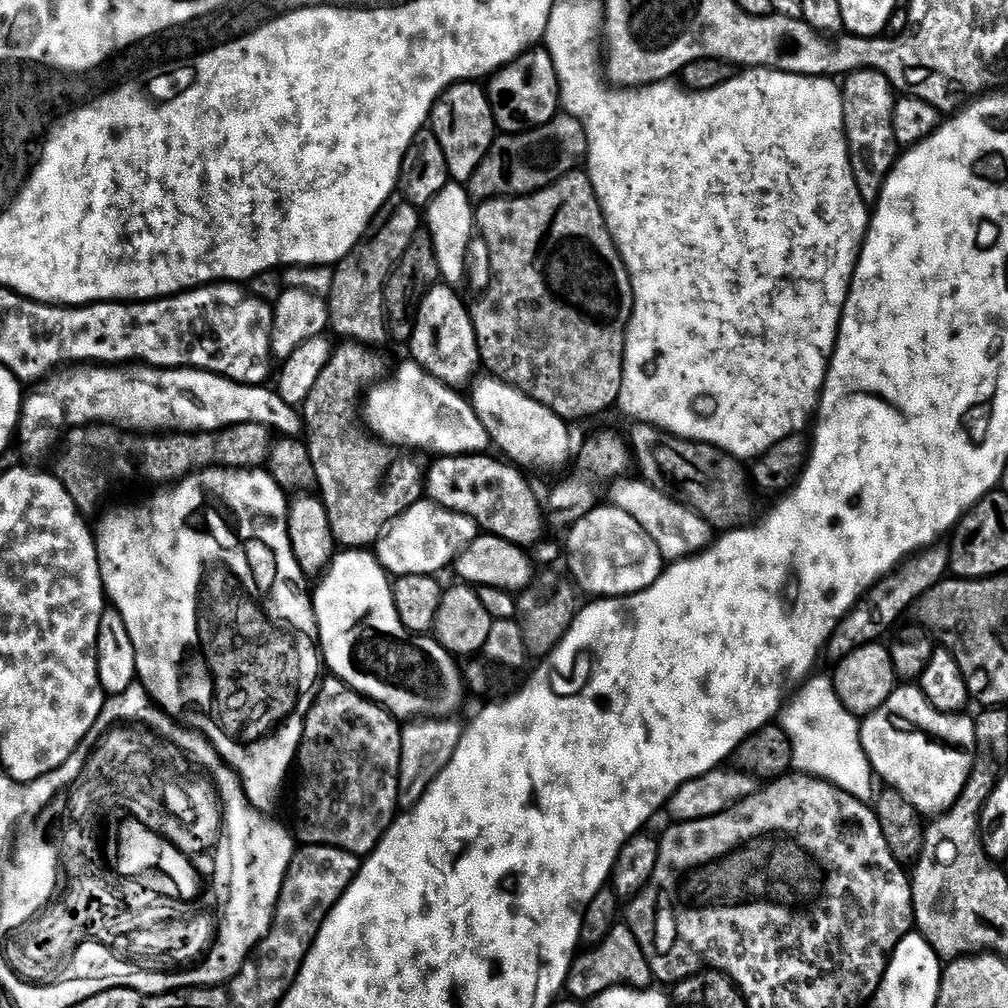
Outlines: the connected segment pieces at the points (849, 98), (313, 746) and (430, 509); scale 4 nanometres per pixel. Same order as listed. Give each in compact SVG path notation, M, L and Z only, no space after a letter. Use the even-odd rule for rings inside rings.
M864 68L843 77L840 97L854 182L858 182L858 190L866 202L875 202L879 200L882 186L898 159L898 145L894 138L894 106L898 96L881 72Z
M328 678L319 685L316 701L312 704L310 714L304 719L304 737L300 743L300 755L298 757L298 772L300 768L301 780L300 793L296 796L297 820L294 836L301 845L334 846L338 850L346 850L361 858L372 855L372 851L380 844L380 839L386 835L388 828L395 821L400 808L398 786L400 785L400 759L402 758L401 727L401 721L393 716L388 709L382 707L381 704L377 704L374 700L369 700L361 692L355 692L349 684L344 684L335 678Z
M429 500L413 501L377 541L376 557L385 571L394 576L437 575L447 563L453 563L460 552L479 535L479 524L469 516L450 511Z

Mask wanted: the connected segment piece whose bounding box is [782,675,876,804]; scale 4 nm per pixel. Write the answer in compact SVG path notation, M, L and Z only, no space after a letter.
M818 676L811 677L799 689L782 714L782 727L793 742L793 769L801 775L825 780L864 803L871 803L876 794L876 778L862 750L859 721L838 698L831 677Z

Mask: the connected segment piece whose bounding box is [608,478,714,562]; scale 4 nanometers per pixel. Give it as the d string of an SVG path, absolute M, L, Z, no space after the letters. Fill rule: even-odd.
M617 478L611 481L609 488L612 489L608 492L609 498L612 499L609 500L611 507L630 514L630 518L634 518L634 522L638 522L638 526L642 526L642 530L646 530L646 534L650 534L650 538L664 555L665 561L687 560L689 556L703 552L709 544L713 543L712 525L703 520L687 503L673 498L667 491L647 484L642 478L628 479Z

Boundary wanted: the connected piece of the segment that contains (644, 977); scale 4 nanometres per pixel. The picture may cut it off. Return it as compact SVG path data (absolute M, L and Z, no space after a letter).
M617 923L606 934L603 941L584 951L581 951L573 959L572 968L568 971L566 992L571 999L581 1002L591 1002L611 988L622 988L625 986L629 988L647 988L653 983L654 977L650 970L650 962L646 962L646 954L642 954L642 946L638 946L638 938L634 938L634 934L628 929L627 923Z

